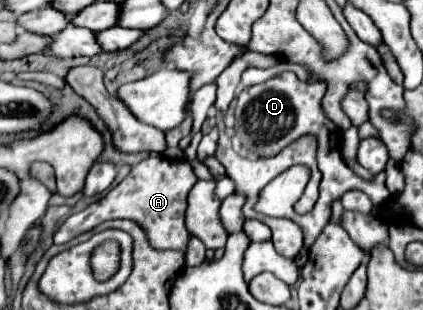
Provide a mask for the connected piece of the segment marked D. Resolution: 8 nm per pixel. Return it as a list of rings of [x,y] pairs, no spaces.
[[[282,72],[280,76],[274,76],[264,84],[256,84],[256,86],[242,90],[238,96],[236,108],[234,108],[234,118],[236,118],[236,124],[234,124],[236,134],[234,136],[238,136],[242,150],[250,156],[264,158],[264,156],[278,154],[284,146],[296,142],[296,138],[302,138],[306,134],[312,134],[316,138],[316,142],[318,142],[316,160],[318,160],[318,168],[322,172],[320,196],[308,214],[294,214],[292,216],[292,220],[300,228],[304,228],[302,232],[304,232],[306,248],[312,246],[312,242],[316,242],[316,238],[320,236],[324,226],[330,222],[332,204],[334,204],[334,200],[342,198],[344,192],[360,190],[360,192],[370,196],[372,204],[384,204],[390,198],[390,192],[384,186],[386,172],[380,172],[372,180],[364,180],[364,178],[356,176],[342,162],[342,158],[340,158],[340,130],[324,116],[324,112],[320,108],[320,100],[322,100],[324,92],[326,92],[326,86],[320,82],[306,84],[306,82],[300,82],[294,72]]]

